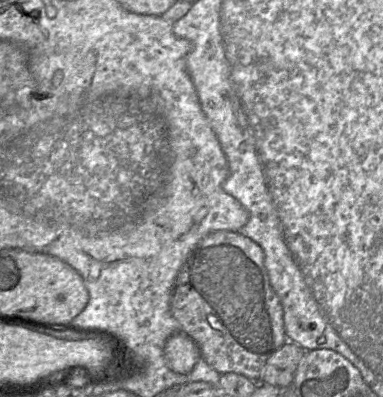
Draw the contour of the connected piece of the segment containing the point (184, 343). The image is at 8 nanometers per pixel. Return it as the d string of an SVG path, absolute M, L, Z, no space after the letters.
M175 333L165 343L164 356L172 371L188 374L201 358L201 352L195 341L186 333Z

